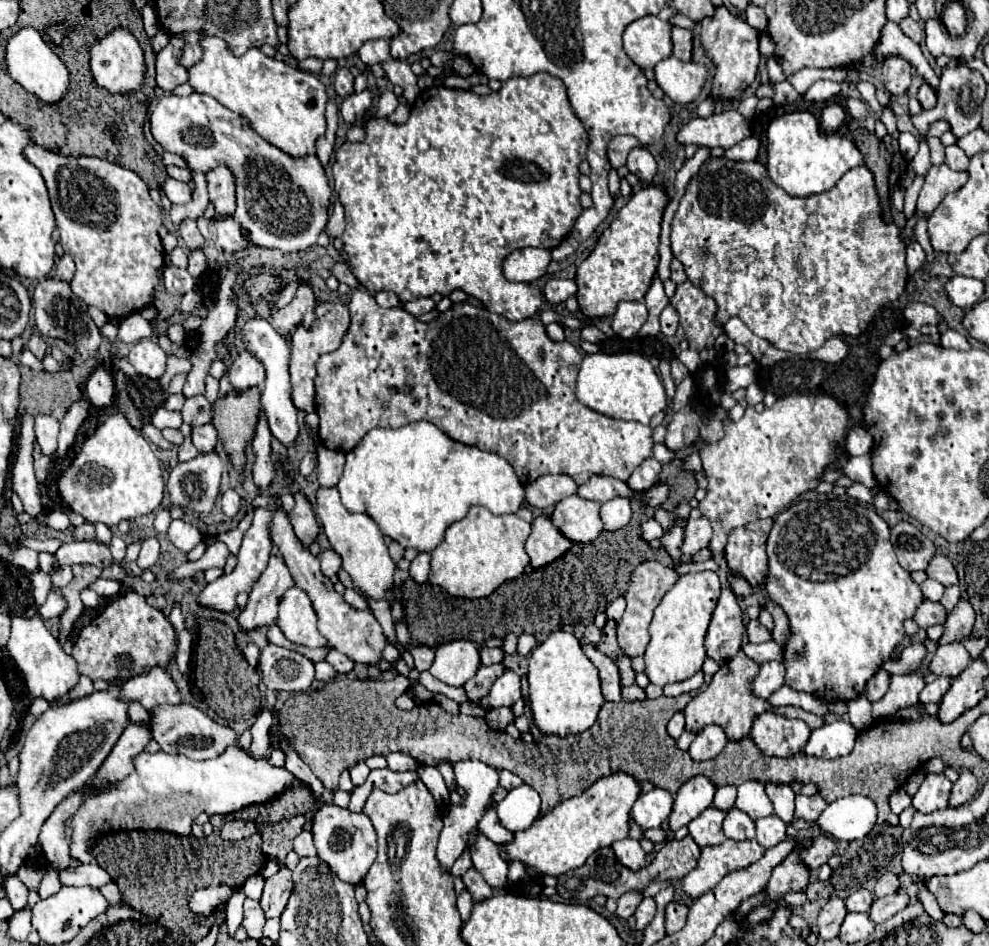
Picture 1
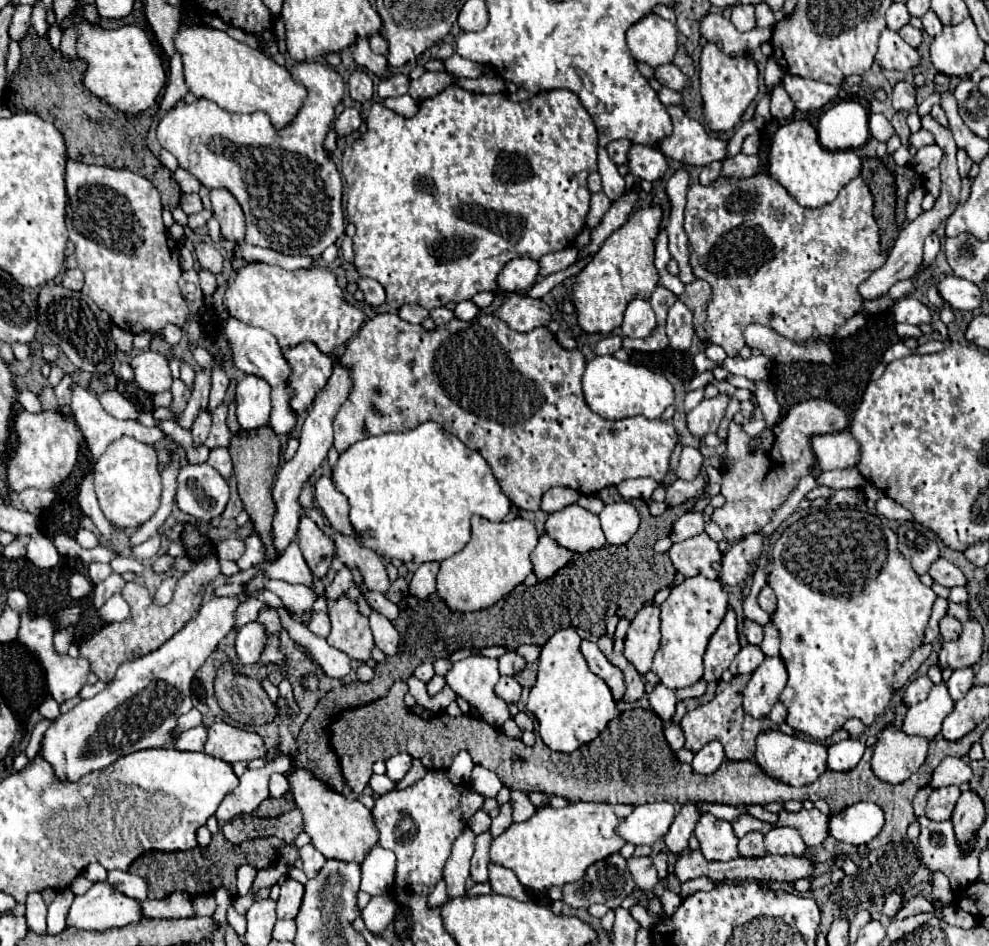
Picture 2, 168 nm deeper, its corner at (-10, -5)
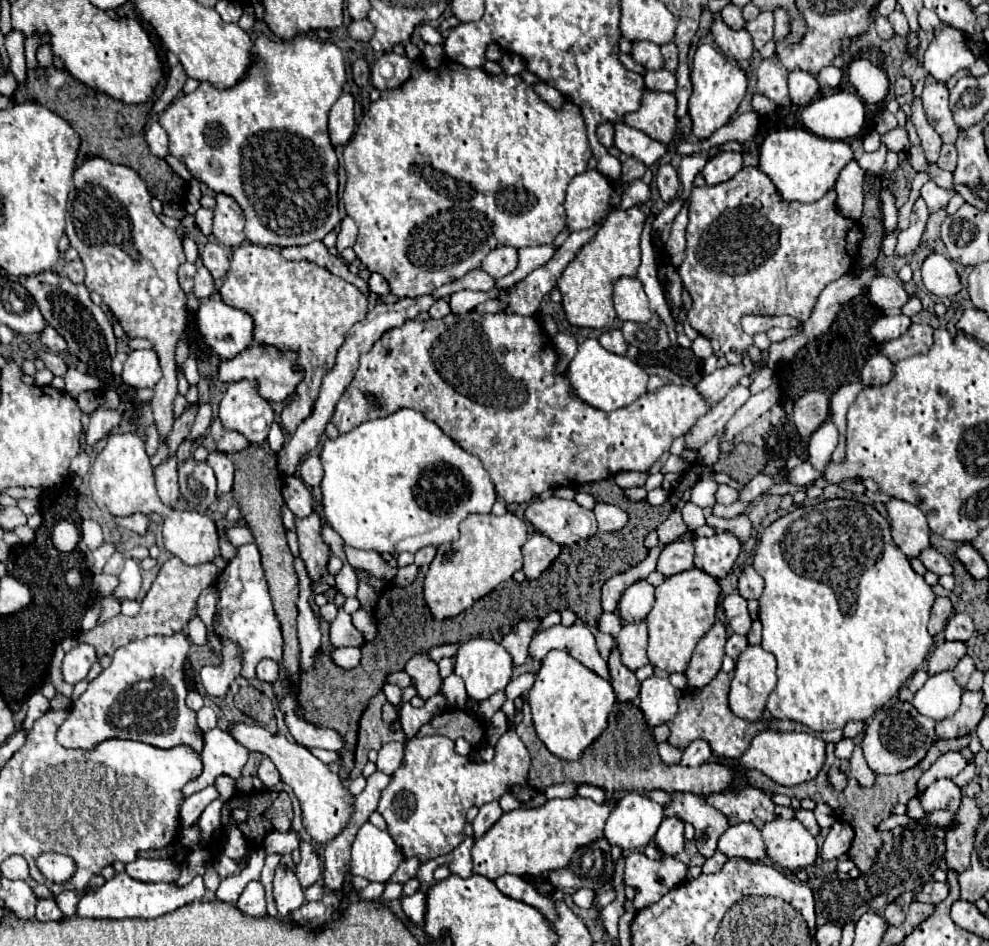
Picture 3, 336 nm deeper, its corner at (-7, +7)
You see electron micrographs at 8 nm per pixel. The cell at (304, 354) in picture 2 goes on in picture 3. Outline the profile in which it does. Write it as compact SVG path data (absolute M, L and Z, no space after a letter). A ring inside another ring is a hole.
M252 344L244 354L236 356L232 360L222 360L222 364L218 368L218 378L222 382L236 382L242 378L256 380L260 396L270 402L288 400L296 392L296 386L302 382L302 376L304 376L304 370L296 368L294 350L280 350L276 346L262 346L262 344Z

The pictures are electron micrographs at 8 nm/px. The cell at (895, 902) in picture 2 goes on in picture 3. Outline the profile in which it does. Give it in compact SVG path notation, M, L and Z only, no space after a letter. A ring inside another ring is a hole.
M890 902L890 904L886 906L884 918L886 918L888 924L892 924L892 926L900 926L900 924L904 922L904 910L902 910L902 906L896 904L896 902Z

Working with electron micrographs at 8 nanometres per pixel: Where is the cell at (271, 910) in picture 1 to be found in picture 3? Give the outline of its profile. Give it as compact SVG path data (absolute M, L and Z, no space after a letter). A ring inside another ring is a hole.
M278 866L276 868L276 876L274 876L274 900L276 900L276 908L278 914L284 918L288 916L292 910L300 908L304 904L304 894L302 894L302 886L296 878L296 874L288 868Z

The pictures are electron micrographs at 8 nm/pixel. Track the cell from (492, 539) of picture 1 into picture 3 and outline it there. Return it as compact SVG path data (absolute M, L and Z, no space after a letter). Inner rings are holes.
M512 512L504 516L494 514L468 514L466 520L460 522L460 538L452 544L442 544L438 548L436 558L430 564L430 570L424 580L424 600L428 602L434 618L452 618L466 608L470 608L476 600L492 592L498 584L512 578L516 570L522 568L522 544L528 540L528 526L522 518Z

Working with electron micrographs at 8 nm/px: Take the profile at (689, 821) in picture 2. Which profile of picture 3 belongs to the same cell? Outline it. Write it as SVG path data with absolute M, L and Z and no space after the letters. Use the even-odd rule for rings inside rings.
M668 816L662 820L656 836L656 846L666 856L674 856L684 850L684 822L678 816Z

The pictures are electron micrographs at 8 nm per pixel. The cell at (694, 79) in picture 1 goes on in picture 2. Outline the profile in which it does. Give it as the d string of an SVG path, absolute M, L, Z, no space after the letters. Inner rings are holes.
M663 64L663 66L657 66L655 68L655 78L661 86L667 86L671 90L677 90L681 92L687 84L689 84L689 78L673 64Z

